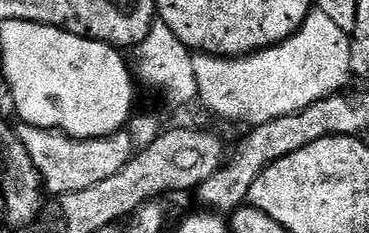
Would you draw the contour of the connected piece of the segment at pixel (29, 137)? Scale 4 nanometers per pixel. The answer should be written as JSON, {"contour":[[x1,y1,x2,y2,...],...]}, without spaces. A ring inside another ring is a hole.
{"contour":[[25,124,19,125,16,133,24,148,28,148,28,156,32,156,32,164,36,164,40,172,43,187,49,193,51,190,54,196,84,192,84,188,92,188,92,184,100,184,100,180,116,176,136,153,129,129,126,128,103,138,70,138,56,130,41,130]]}

